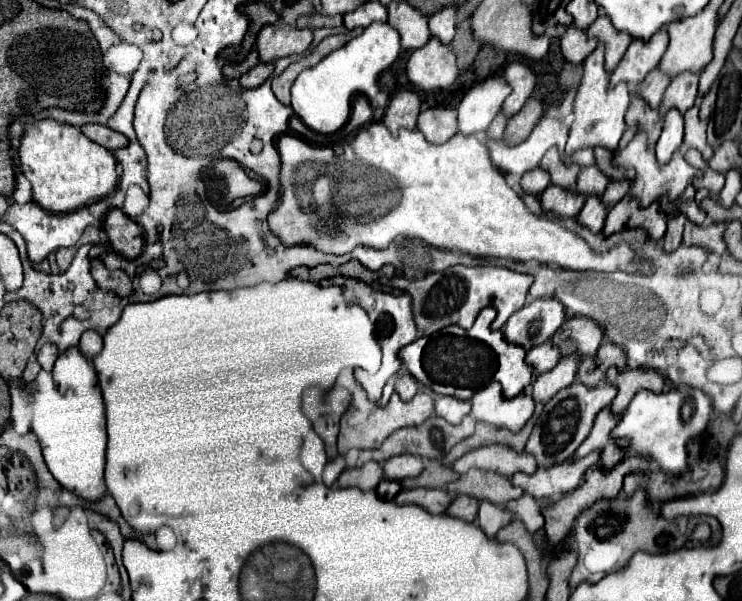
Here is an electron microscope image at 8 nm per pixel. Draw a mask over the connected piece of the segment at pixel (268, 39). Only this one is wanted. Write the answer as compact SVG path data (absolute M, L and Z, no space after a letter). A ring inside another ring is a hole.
M283 22L265 26L259 32L257 44L255 44L259 52L259 62L275 62L291 54L303 54L309 48L311 40L313 40L313 34L309 28L297 30Z

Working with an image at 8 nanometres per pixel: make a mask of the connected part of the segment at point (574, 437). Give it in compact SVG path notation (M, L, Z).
M575 380L569 388L557 392L545 404L523 452L531 454L539 468L549 468L549 466L555 466L555 464L569 460L573 456L573 452L577 450L577 446L587 438L587 432L591 432L591 426L593 426L597 412L601 412L605 406L609 406L613 402L615 394L617 394L617 388L607 382L601 382L599 386L589 390L579 380Z

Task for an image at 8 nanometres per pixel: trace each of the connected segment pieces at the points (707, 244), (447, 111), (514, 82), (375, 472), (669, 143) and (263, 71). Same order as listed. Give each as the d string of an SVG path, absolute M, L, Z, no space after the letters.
M687 222L683 232L683 244L701 246L709 250L709 254L723 254L725 252L723 230L725 230L725 224L709 224L705 228L705 226L695 226L693 222Z
M429 108L419 114L419 132L435 144L441 144L457 134L457 112L451 108Z
M511 62L505 68L503 78L511 86L511 94L505 98L501 110L505 116L513 116L523 108L525 100L531 96L533 86L535 86L535 74L525 64Z
M367 462L361 468L353 468L353 470L343 470L341 476L337 478L337 484L341 488L353 488L359 486L363 492L377 488L377 484L381 482L383 472L381 472L381 464L379 462Z
M669 110L665 114L663 132L661 132L657 146L655 146L657 162L661 166L667 164L673 158L673 154L681 148L681 144L683 144L683 116L677 110Z
M257 64L249 72L245 72L239 82L243 88L257 88L261 82L265 82L271 76L271 72L273 72L273 64Z

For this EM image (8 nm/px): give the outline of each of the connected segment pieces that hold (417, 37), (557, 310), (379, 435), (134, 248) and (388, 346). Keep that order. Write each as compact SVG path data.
M407 2L389 4L387 12L389 12L387 22L399 32L403 50L417 50L429 42L431 34L427 28L427 16L411 8Z
M555 298L529 300L517 310L503 326L503 336L509 344L523 346L525 350L539 346L561 328L565 322L565 308Z
M417 392L413 396L413 400L409 402L401 402L401 398L397 394L391 396L389 404L385 408L377 408L367 416L361 416L359 410L349 408L345 412L345 416L341 418L341 432L339 432L339 454L343 456L349 448L357 448L357 450L373 450L379 448L383 444L383 440L393 434L399 428L411 428L411 426L419 426L421 422L425 422L429 416L433 416L433 396L427 392Z
M111 208L103 220L103 230L109 238L109 244L127 260L133 260L141 254L143 232L135 220L127 218L123 210Z
M357 282L355 284L355 298L359 302L361 308L367 310L371 322L375 324L375 334L377 334L377 340L381 344L381 350L383 350L383 362L381 362L381 368L377 374L369 374L361 368L355 368L355 378L357 382L367 390L367 396L371 402L379 402L381 400L381 390L383 386L387 384L387 380L399 370L401 366L401 360L397 358L399 350L407 344L411 344L415 338L417 338L417 328L413 324L413 316L411 316L411 308L409 308L409 296L407 294L399 294L399 296L393 296L393 294L387 294L387 292L377 292L377 290L371 290L367 284L363 282Z

